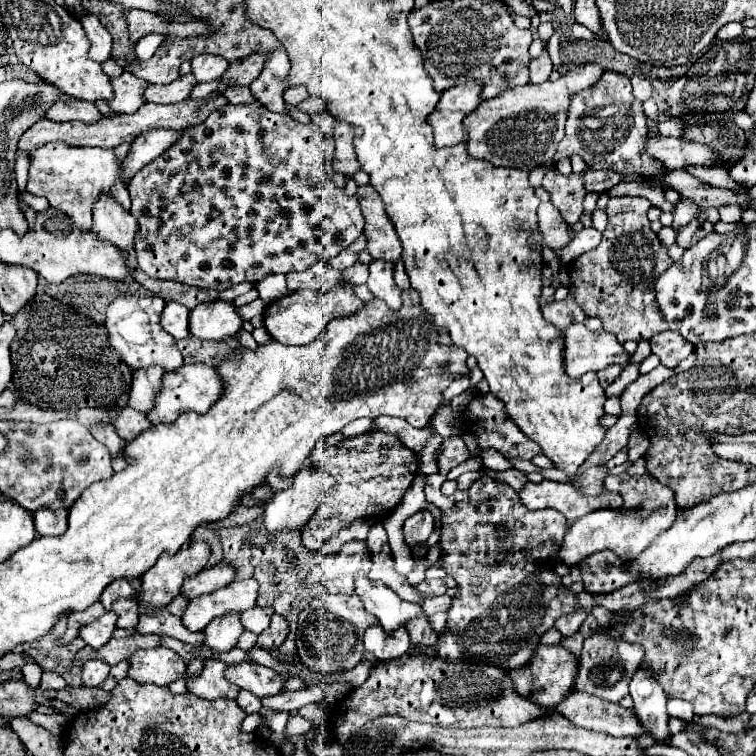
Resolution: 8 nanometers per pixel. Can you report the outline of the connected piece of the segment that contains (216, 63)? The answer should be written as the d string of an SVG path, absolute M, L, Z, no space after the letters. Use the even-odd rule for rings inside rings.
M197 55L191 59L191 65L193 65L195 79L199 83L203 83L203 81L219 79L227 71L229 61L223 57L217 57L217 55Z

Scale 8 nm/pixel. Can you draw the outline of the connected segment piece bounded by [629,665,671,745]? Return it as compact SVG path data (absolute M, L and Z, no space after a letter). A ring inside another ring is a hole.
M641 665L635 675L631 677L631 697L635 703L635 709L639 713L639 721L643 721L643 727L647 733L663 745L671 733L669 733L669 715L665 711L667 695L657 679L653 679L653 671L647 665Z

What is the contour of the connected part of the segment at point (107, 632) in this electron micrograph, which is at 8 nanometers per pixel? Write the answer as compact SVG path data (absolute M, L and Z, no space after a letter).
M107 611L103 613L99 619L95 619L93 623L85 625L81 631L79 631L79 637L93 649L99 649L103 647L111 635L113 635L113 629L115 629L115 623L117 623L117 615L113 611Z

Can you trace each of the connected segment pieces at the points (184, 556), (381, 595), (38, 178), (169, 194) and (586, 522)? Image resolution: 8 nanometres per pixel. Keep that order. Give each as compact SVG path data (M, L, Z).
M191 541L181 547L177 553L163 553L159 561L143 573L143 597L141 603L145 607L165 607L175 595L181 593L181 585L187 575L199 573L209 561L211 549L205 541Z
M357 577L355 593L359 595L363 607L379 619L387 633L391 633L399 625L405 625L409 619L417 617L423 611L421 605L403 601L381 581L371 581L367 577Z
M55 141L37 147L31 153L29 181L27 191L45 197L51 207L67 213L75 225L83 231L91 229L91 207L99 199L101 193L109 191L115 179L121 179L121 161L115 159L111 149L95 149L95 147L69 147L67 143Z
M261 103L253 105L225 105L211 113L203 125L185 129L179 135L179 141L171 145L171 149L163 151L155 161L145 165L131 181L129 181L129 193L131 193L131 215L139 223L139 231L135 235L135 253L139 267L149 275L157 279L169 279L179 281L185 285L211 289L211 291L223 291L231 285L237 285L241 281L259 283L271 273L289 273L289 271L305 271L317 261L329 261L331 257L339 255L343 249L347 249L363 231L363 213L359 209L359 201L345 193L345 189L337 187L325 167L325 149L327 139L321 133L321 129L311 123L299 123L291 119L287 113L273 113L265 109Z
M613 473L605 481L607 491L619 491L623 497L623 507L621 509L599 509L593 511L573 523L569 531L565 533L565 539L557 551L555 557L547 559L547 567L555 567L557 563L565 563L569 567L581 563L587 555L593 555L597 551L613 551L621 561L631 561L631 557L637 557L651 541L667 531L675 517L677 517L677 505L675 505L675 495L671 489L655 481L649 473L645 475L629 475L629 473Z

